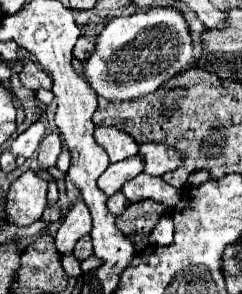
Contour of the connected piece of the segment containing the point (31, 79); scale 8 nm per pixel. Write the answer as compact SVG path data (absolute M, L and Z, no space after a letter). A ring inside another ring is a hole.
M22 60L22 72L20 80L26 88L38 90L38 88L50 88L50 76L32 60Z

